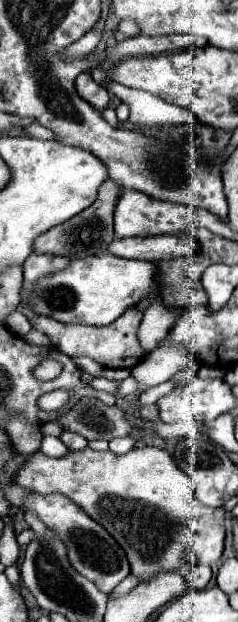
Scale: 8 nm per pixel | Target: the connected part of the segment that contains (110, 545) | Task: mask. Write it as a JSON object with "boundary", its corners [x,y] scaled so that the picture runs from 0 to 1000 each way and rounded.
{"boundary":[[[143,794],[101,810],[92,820],[143,820],[185,844],[227,852],[261,865],[261,871],[277,871],[286,894],[294,894],[294,904],[311,907],[311,913],[328,913],[336,923],[378,929],[412,942],[412,949],[429,949],[437,955],[462,955],[479,949],[479,942],[496,942],[546,923],[529,891],[496,878],[496,871],[412,839],[395,839],[328,810],[311,810],[294,801],[277,801],[261,794],[193,797]]]}

